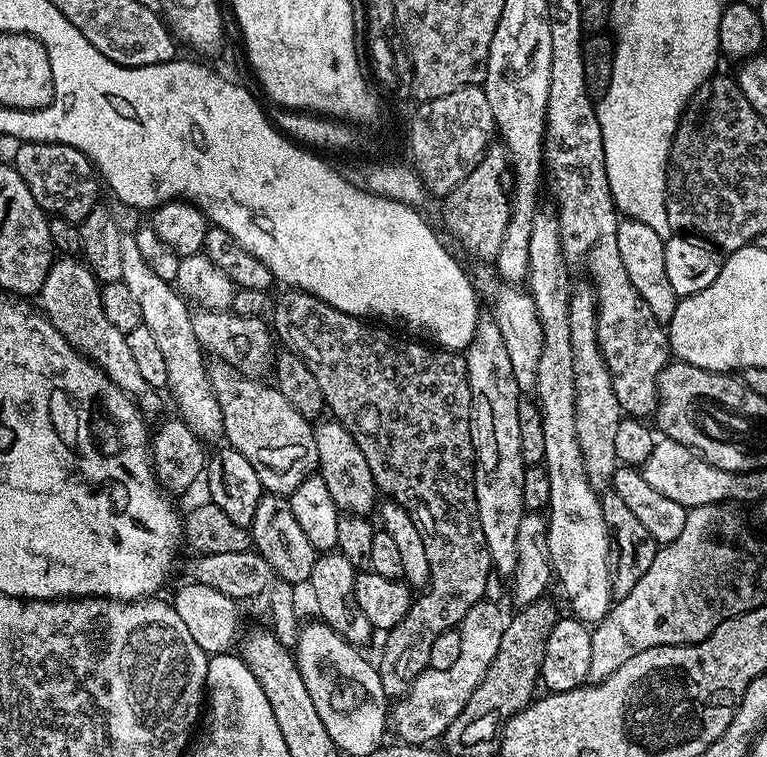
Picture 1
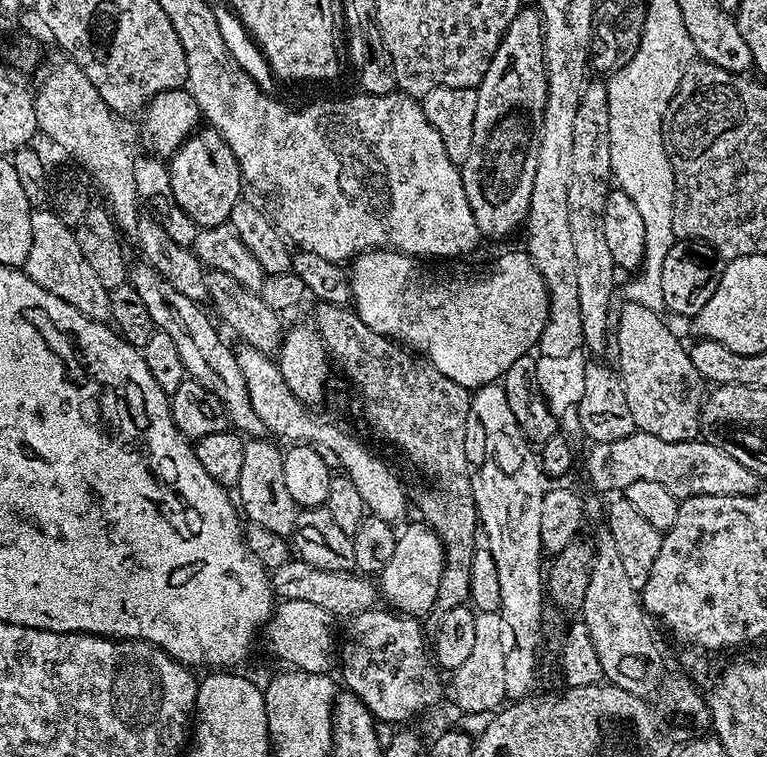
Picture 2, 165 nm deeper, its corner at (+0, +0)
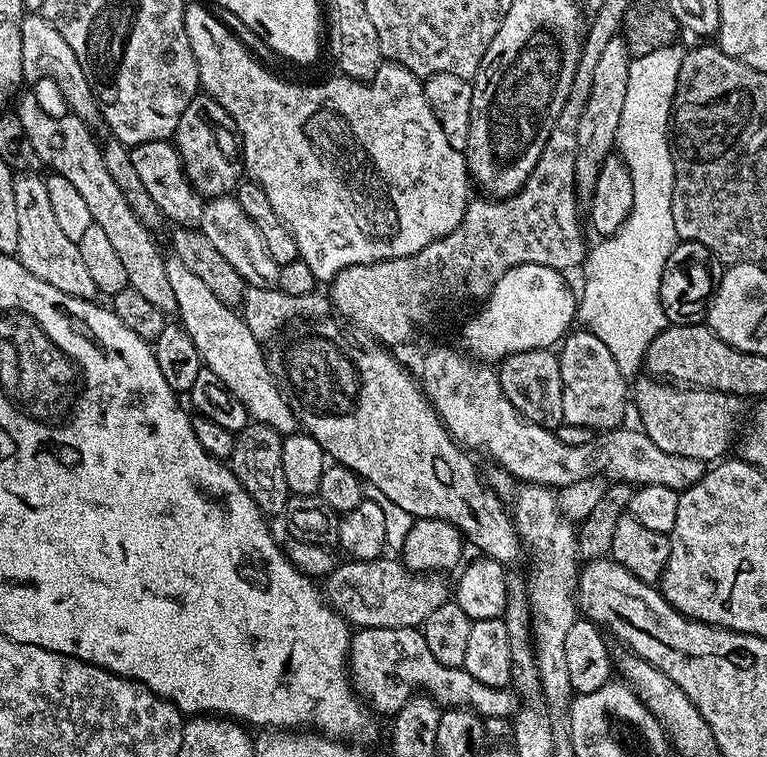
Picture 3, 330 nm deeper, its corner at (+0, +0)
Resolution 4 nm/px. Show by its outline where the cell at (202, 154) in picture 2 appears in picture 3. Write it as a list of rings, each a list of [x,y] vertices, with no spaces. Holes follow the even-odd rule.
[[[197,94],[190,102],[190,106],[186,106],[174,133],[174,143],[176,149],[180,151],[180,159],[184,162],[184,170],[188,173],[188,179],[192,181],[197,193],[208,198],[231,193],[241,179],[239,178],[240,168],[242,172],[241,157],[236,155],[233,160],[228,160],[224,154],[224,146],[220,146],[219,143],[218,117],[221,112],[223,108],[215,102],[212,96]]]

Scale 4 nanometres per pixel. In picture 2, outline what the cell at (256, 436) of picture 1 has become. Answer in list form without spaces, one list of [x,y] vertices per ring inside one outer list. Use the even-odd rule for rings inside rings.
[[[140,262],[137,268],[135,265],[131,269],[130,282],[134,290],[138,290],[146,310],[150,310],[153,325],[159,331],[170,334],[174,346],[178,346],[178,355],[182,358],[185,373],[199,383],[205,392],[214,396],[221,405],[224,403],[223,411],[241,433],[263,433],[265,426],[251,405],[247,382],[243,378],[237,353],[231,352],[227,342],[216,333],[215,326],[200,309],[203,307],[197,301],[186,298],[184,294],[178,294],[174,286],[170,286],[166,278],[162,278],[162,274],[147,262]]]

